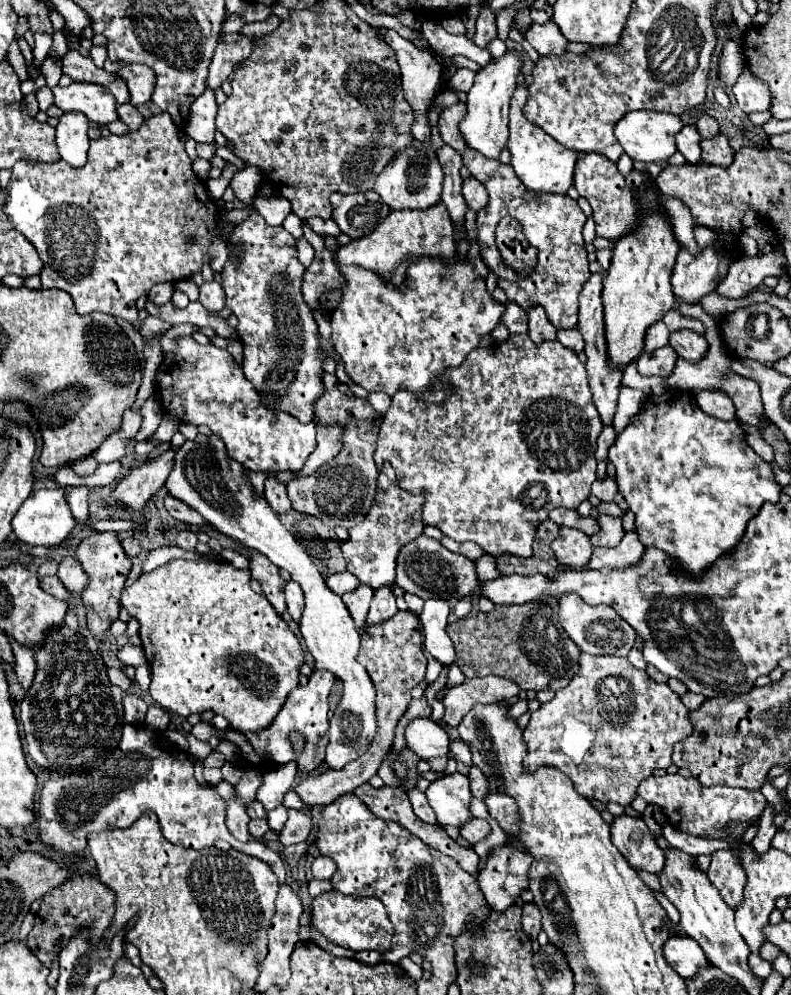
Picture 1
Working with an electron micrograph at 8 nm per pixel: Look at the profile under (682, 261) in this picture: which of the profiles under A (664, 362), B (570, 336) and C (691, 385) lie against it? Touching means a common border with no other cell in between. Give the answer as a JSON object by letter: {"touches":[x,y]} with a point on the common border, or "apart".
{"A":"apart","B":"apart","C":{"touches":[688,304]}}

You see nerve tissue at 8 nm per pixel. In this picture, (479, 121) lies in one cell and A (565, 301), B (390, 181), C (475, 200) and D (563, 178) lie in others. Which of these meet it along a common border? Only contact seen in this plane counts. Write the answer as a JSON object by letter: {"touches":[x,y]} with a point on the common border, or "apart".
{"A":{"touches":[465,141]},"B":"apart","C":"apart","D":{"touches":[508,116]}}

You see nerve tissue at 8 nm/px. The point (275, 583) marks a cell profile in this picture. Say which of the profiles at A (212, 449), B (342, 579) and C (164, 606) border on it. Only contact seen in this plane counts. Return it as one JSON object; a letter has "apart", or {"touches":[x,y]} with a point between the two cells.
{"A":{"touches":[265,556]},"B":"apart","C":{"touches":[272,604]}}

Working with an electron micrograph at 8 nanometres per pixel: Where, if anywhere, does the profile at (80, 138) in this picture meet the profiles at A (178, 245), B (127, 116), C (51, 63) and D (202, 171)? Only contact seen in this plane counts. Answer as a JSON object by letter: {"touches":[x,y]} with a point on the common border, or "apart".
{"A":{"touches":[80,166]},"B":"apart","C":"apart","D":"apart"}

